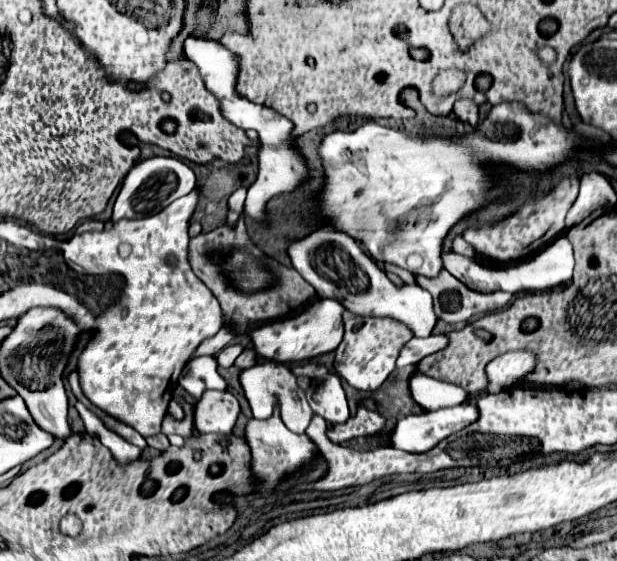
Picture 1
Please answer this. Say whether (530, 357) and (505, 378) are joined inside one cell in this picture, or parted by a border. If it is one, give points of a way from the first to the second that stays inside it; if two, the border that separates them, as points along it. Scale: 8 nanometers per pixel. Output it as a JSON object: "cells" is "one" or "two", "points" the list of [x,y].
{"cells":"one","points":[[514,364]]}

